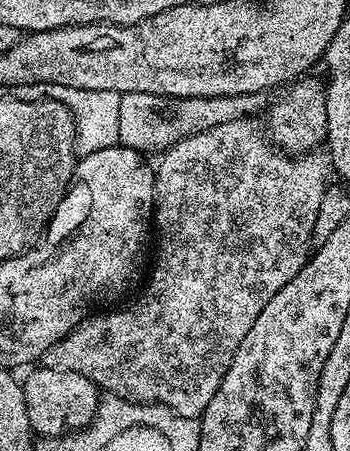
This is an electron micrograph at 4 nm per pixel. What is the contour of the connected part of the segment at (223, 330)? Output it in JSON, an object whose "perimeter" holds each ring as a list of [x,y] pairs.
{"perimeter":[[[244,117],[235,119],[235,123],[219,123],[219,127],[211,127],[202,133],[184,137],[160,154],[161,162],[156,162],[154,179],[154,205],[152,220],[155,222],[155,251],[157,247],[157,262],[152,262],[144,282],[145,290],[134,305],[126,309],[113,309],[110,313],[101,313],[98,317],[89,315],[81,325],[55,343],[45,353],[43,361],[50,369],[78,372],[94,382],[106,394],[122,397],[125,401],[136,401],[142,405],[166,405],[173,413],[181,417],[200,418],[205,412],[207,403],[215,399],[215,391],[219,391],[219,383],[223,383],[223,375],[227,375],[227,367],[231,367],[231,359],[235,359],[235,351],[239,351],[239,343],[251,331],[255,319],[259,319],[259,311],[275,299],[278,291],[283,291],[295,275],[305,266],[311,256],[311,246],[314,244],[315,215],[319,215],[319,203],[323,200],[323,191],[330,176],[331,169],[320,152],[290,155],[284,149],[277,148],[272,140],[256,125],[256,120]]]}

